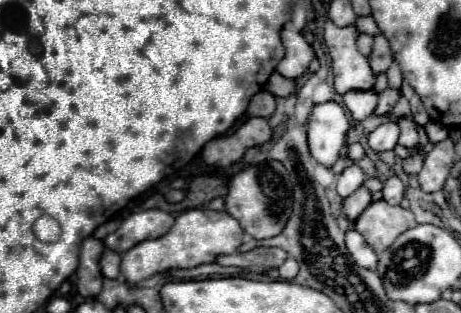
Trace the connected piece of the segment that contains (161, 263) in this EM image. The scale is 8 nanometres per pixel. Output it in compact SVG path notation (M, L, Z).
M188 210L176 218L176 224L156 240L144 240L138 246L130 248L126 254L122 254L120 274L130 286L138 286L140 282L152 278L154 274L168 272L172 268L196 268L202 264L216 262L218 256L234 254L242 244L242 228L234 218L228 214L212 212L212 216L204 210Z

